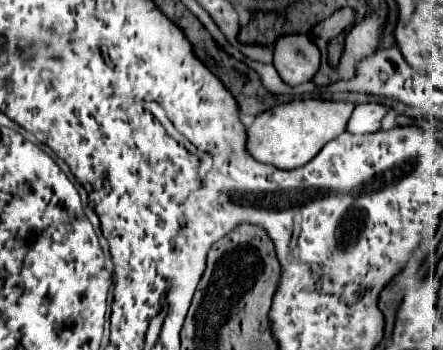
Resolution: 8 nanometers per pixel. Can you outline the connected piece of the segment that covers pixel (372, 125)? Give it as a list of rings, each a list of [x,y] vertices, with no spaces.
[[[364,103],[358,105],[348,121],[346,131],[362,135],[362,133],[374,133],[380,129],[380,123],[384,119],[384,115],[390,111],[390,107],[380,105],[380,103]]]

